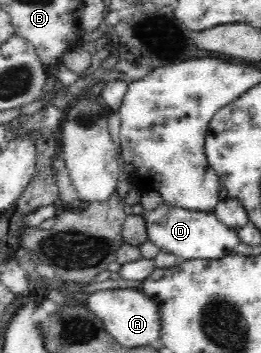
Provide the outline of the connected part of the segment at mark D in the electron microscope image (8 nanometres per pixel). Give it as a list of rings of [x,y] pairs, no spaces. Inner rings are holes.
[[[159,204],[151,210],[140,211],[147,228],[147,238],[166,253],[176,254],[183,260],[205,259],[212,261],[232,253],[240,243],[238,232],[228,228],[214,212],[194,211]]]

